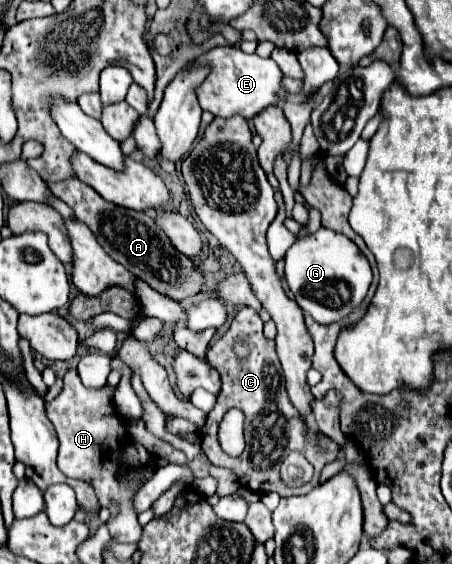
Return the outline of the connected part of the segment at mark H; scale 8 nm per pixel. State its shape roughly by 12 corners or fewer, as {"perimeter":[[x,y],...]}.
{"perimeter":[[76,369],[46,403],[60,471],[92,479],[118,543],[138,543],[136,491],[120,487],[130,441],[108,387],[86,389]]}

